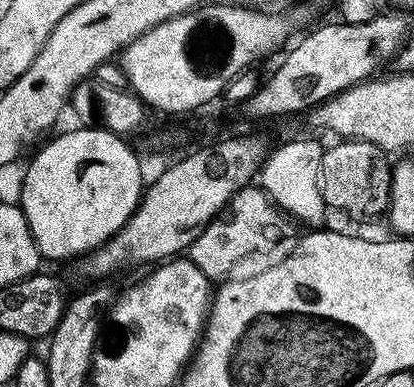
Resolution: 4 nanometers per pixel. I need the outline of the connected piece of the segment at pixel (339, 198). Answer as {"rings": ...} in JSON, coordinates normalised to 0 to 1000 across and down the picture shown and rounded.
{"rings":[[[826,359],[812,364],[809,377],[790,377],[778,403],[778,434],[773,439],[773,481],[778,486],[780,522],[797,540],[833,548],[857,568],[896,574],[918,563],[937,545],[940,514],[947,486],[949,424],[937,395],[901,372],[899,364],[877,359]]]}

